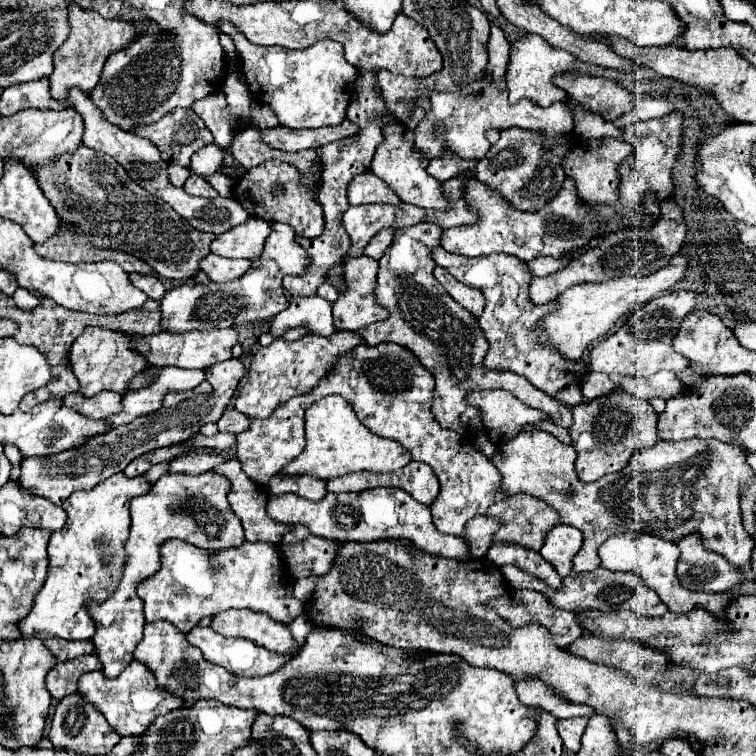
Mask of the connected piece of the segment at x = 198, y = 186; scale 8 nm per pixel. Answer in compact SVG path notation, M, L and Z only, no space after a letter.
M190 172L188 180L184 184L184 190L192 196L204 196L204 198L216 198L218 196L218 192L212 188L212 184L206 178L198 176L196 172Z

